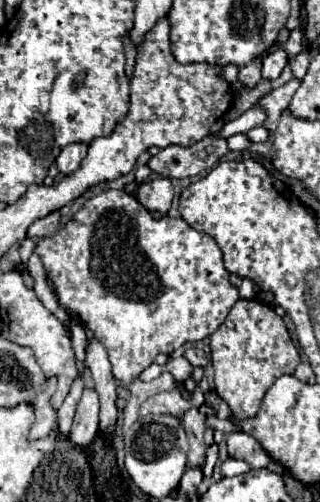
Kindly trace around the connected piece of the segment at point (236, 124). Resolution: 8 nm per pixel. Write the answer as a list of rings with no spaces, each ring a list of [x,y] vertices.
[[[251,107],[251,109],[249,109],[247,113],[243,113],[241,117],[229,121],[217,135],[227,139],[227,137],[237,135],[237,133],[247,133],[247,131],[251,131],[253,127],[263,125],[263,121],[265,121],[265,111],[263,111],[261,107]]]

